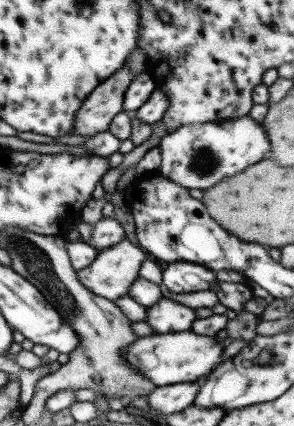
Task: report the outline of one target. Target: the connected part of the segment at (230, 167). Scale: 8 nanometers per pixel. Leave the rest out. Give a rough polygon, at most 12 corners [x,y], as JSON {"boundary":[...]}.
{"boundary":[[248,115],[161,137],[158,173],[207,189],[269,149]]}

